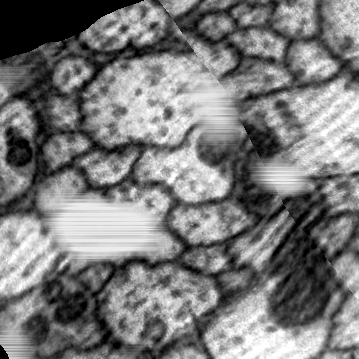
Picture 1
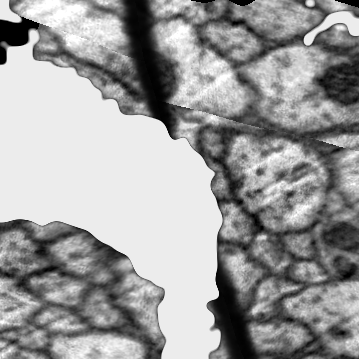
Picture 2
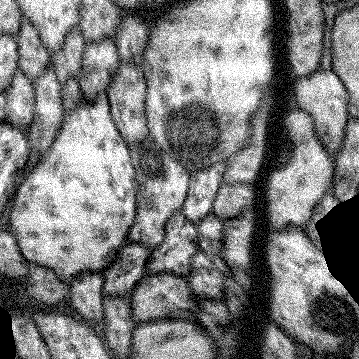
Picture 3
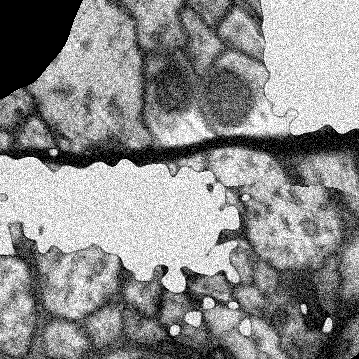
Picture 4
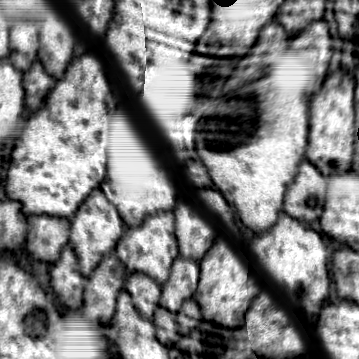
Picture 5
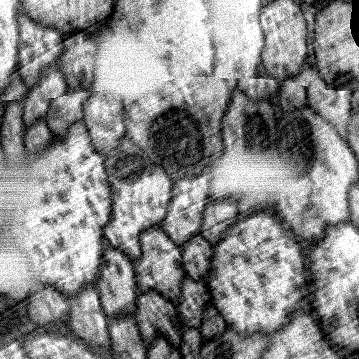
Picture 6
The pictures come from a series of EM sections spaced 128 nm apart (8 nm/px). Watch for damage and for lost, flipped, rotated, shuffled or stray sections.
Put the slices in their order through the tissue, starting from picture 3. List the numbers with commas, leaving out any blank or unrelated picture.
3, 6, 1, 2, 4, 5

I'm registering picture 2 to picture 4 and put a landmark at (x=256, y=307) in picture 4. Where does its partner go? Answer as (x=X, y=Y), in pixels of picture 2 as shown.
(x=313, y=274)

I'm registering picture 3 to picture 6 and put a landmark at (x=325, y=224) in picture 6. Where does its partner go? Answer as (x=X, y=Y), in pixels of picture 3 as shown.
(x=282, y=218)

